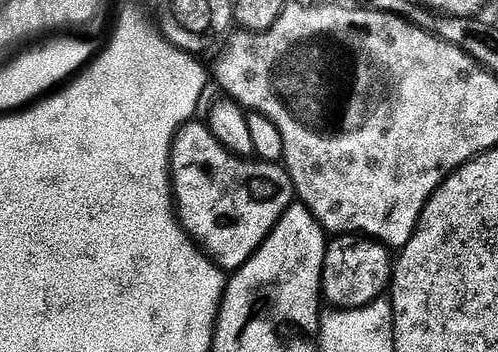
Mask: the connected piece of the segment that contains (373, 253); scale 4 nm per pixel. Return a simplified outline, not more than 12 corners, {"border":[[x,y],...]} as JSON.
{"border":[[380,241],[327,244],[322,295],[359,309],[389,290],[395,258]]}

